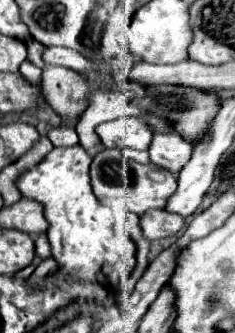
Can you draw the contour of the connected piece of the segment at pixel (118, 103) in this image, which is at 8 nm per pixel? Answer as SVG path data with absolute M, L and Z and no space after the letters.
M92 90L88 96L88 108L80 116L76 124L76 131L82 148L92 154L98 150L100 138L96 136L94 128L102 122L112 120L112 116L124 116L126 112L126 96L116 90Z

